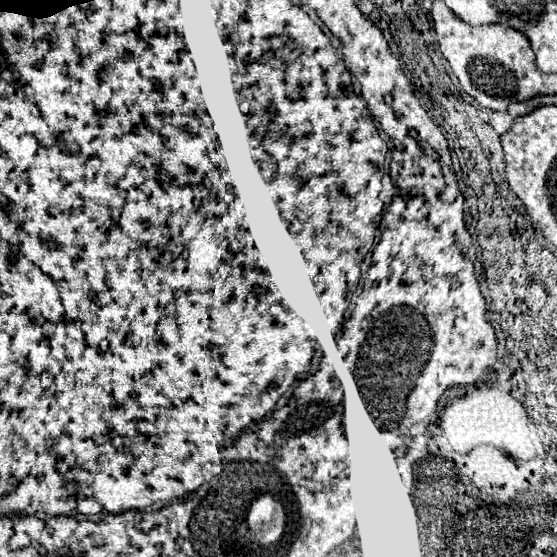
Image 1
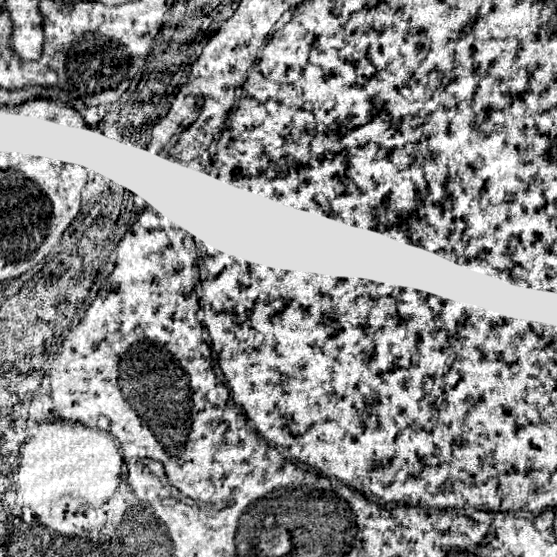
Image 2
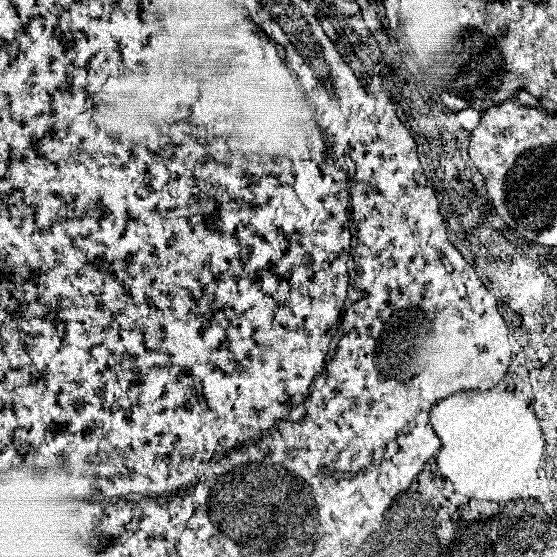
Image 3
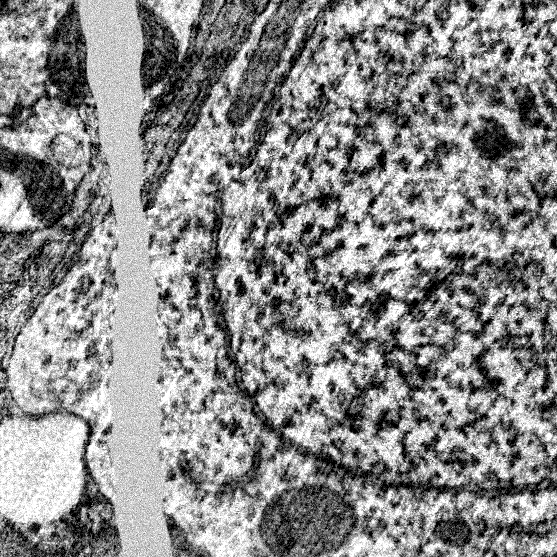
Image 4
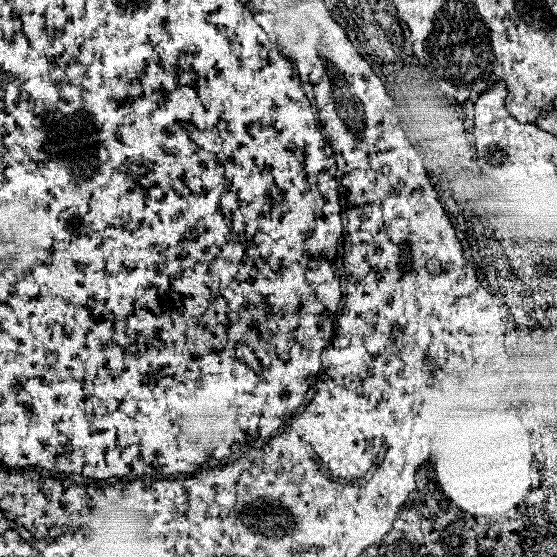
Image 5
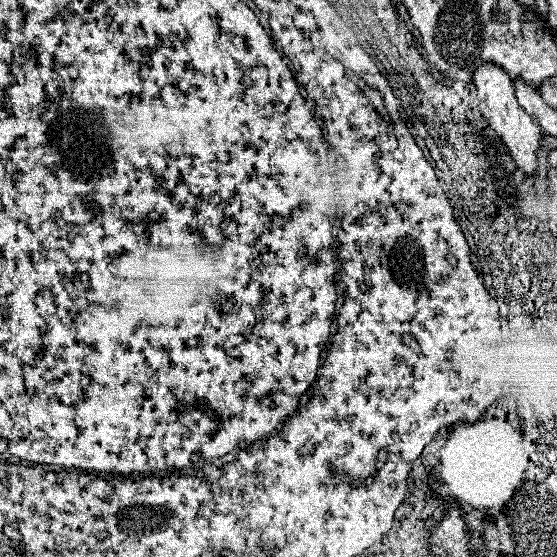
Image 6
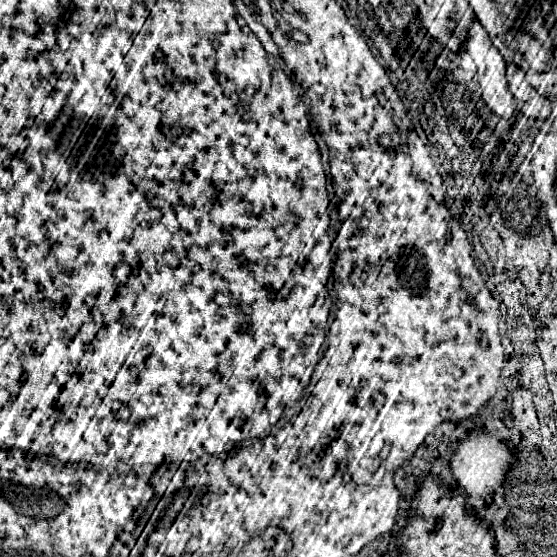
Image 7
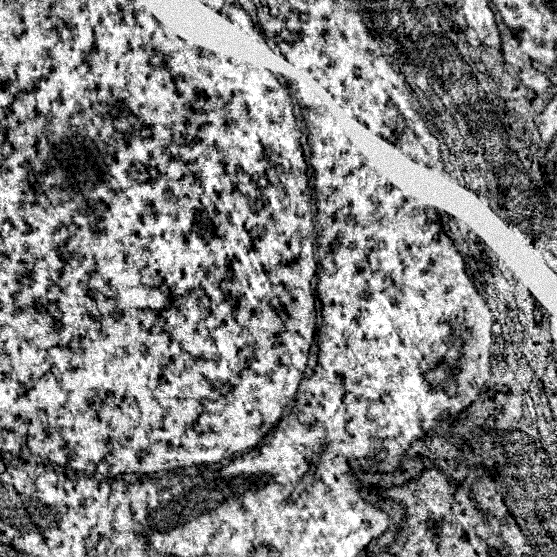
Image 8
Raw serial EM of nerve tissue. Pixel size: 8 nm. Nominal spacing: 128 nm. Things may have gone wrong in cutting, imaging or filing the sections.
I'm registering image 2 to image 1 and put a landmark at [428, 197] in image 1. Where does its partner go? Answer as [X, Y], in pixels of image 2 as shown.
[157, 247]

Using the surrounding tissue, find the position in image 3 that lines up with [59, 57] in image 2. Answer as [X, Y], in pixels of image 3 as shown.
[508, 75]

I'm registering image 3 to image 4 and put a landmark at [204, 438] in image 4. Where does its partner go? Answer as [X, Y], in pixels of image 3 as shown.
[364, 422]

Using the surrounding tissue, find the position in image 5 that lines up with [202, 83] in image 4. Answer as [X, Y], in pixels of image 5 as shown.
[395, 92]

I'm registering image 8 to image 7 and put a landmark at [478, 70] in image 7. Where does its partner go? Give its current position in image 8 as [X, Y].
[486, 58]

